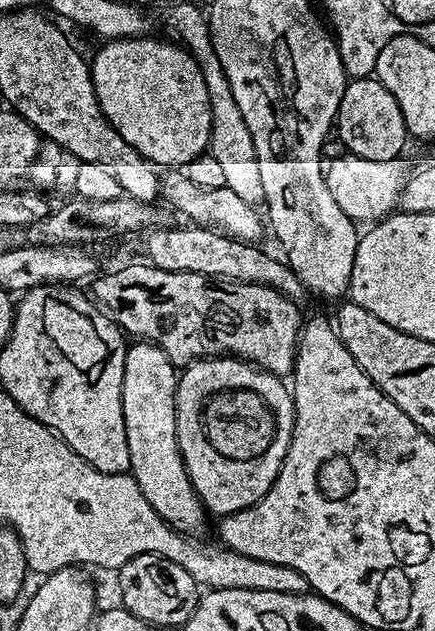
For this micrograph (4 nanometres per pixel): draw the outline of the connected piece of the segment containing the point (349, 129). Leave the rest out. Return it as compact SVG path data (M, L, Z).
M374 76L347 81L336 119L336 138L337 134L349 153L364 160L395 161L408 143L404 116L400 104L396 104L396 96Z

